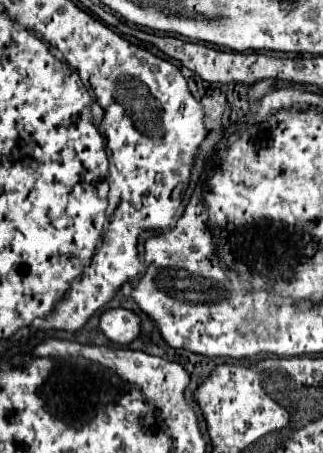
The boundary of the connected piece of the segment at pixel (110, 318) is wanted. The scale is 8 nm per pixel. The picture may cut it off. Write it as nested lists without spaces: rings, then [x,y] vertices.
[[[109,309],[101,315],[101,331],[119,345],[129,345],[139,337],[141,319],[127,309]]]

